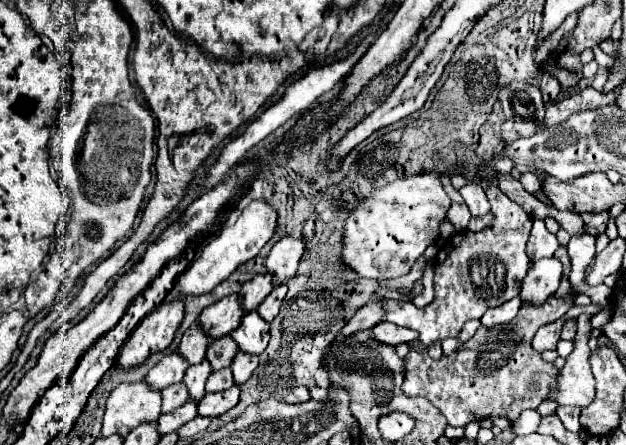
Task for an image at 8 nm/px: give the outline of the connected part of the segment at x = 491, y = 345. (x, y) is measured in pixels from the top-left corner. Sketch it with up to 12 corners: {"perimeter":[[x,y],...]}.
{"perimeter":[[581,292],[523,304],[461,350],[405,356],[405,396],[451,426],[517,420],[559,370],[531,348]]}

